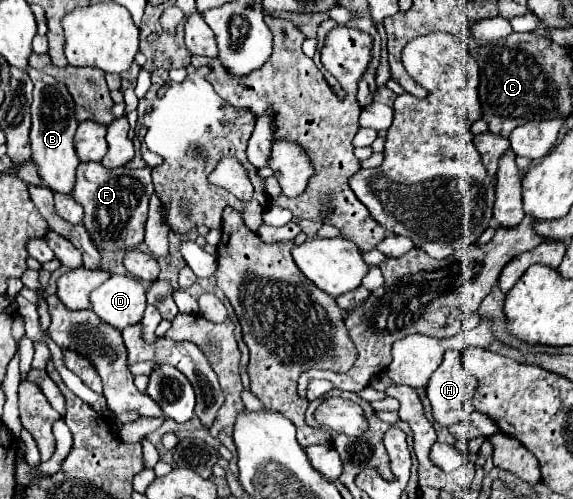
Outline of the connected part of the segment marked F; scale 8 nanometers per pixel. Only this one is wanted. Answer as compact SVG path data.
M144 136L140 139L141 153L147 164L143 170L129 170L129 168L105 168L99 162L91 162L91 164L79 164L77 166L77 182L75 182L75 190L73 190L73 200L79 202L85 210L85 218L83 218L83 226L89 232L93 244L101 250L111 250L111 252L119 252L119 250L129 250L123 246L125 234L123 234L123 210L137 210L139 220L145 222L147 218L147 204L149 204L149 196L153 194L153 182L151 182L151 173L155 166L163 163L163 158L151 152L144 141Z

